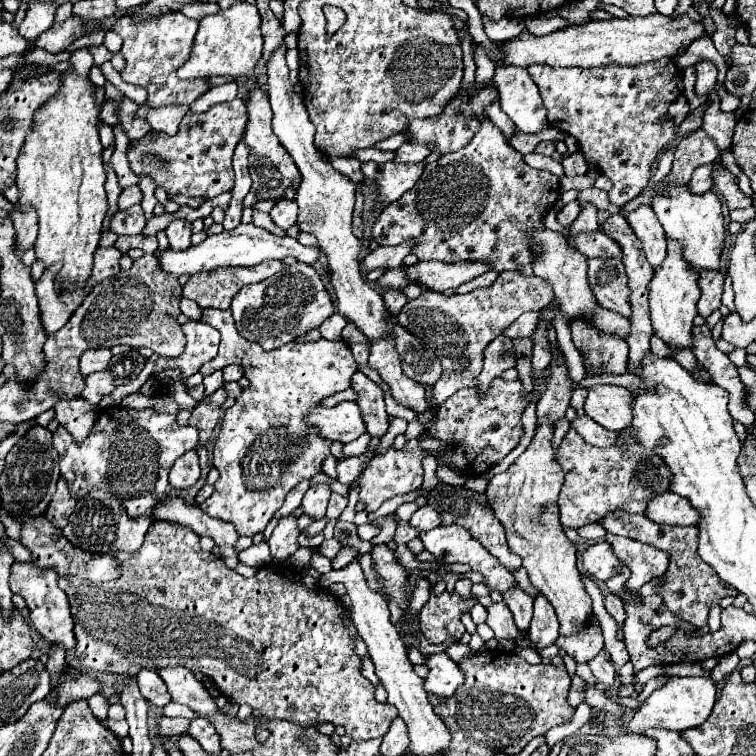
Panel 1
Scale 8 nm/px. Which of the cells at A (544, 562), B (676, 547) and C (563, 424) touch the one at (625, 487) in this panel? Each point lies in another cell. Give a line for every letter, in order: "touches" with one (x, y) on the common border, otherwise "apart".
A: touches (560, 490)
B: touches (620, 510)
C: touches (561, 441)

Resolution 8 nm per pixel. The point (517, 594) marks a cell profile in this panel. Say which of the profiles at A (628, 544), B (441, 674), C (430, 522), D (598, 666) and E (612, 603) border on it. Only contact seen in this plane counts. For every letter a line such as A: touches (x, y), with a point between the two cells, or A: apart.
A: apart
B: apart
C: apart
D: apart
E: apart

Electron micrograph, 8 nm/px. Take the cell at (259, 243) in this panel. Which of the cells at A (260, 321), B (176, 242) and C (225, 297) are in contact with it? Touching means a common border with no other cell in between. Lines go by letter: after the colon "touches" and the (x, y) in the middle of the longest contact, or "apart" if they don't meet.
A: touches (305, 263)
B: touches (179, 250)
C: touches (236, 266)

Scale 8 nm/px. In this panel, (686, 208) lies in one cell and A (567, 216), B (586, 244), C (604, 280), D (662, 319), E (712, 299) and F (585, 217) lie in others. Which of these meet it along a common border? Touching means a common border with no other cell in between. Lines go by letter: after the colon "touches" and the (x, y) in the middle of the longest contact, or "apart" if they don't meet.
A: apart
B: apart
C: apart
D: touches (683, 255)
E: touches (709, 269)
F: apart

